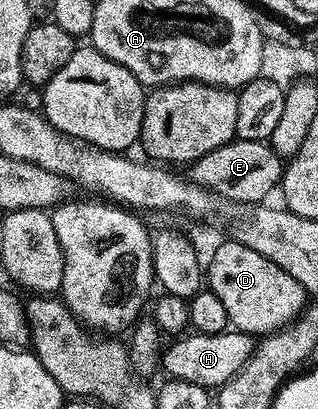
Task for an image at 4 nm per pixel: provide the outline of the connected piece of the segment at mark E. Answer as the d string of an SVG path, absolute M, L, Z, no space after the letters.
M239 139L220 145L220 149L212 149L212 153L204 153L196 162L189 164L188 178L191 183L204 189L214 191L222 199L230 199L234 203L261 204L270 190L279 186L284 170L283 156L271 149L269 142L260 139Z

